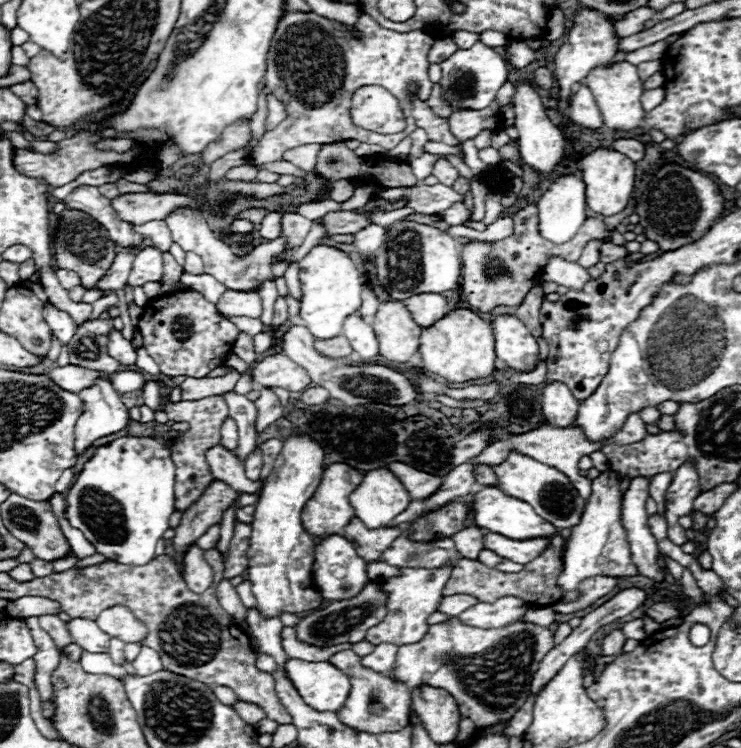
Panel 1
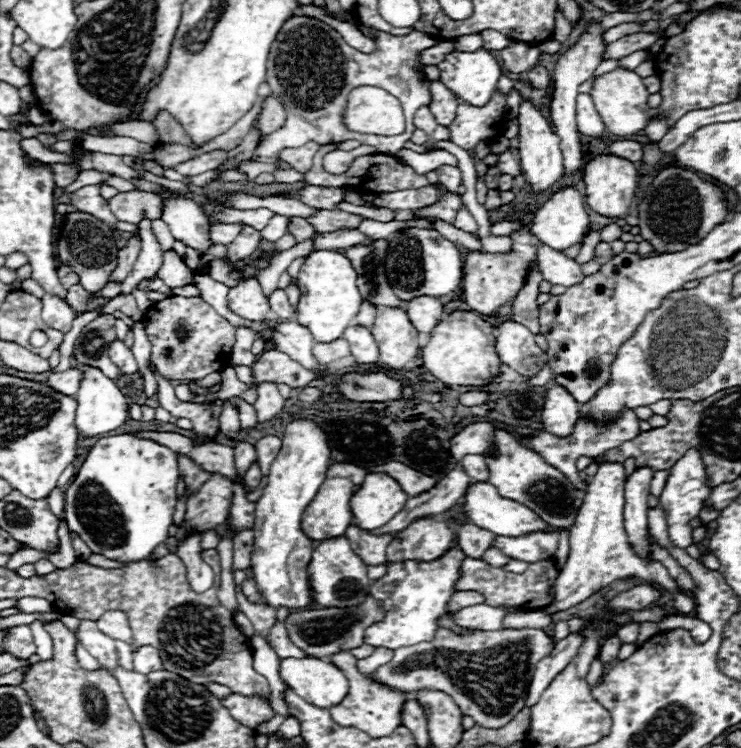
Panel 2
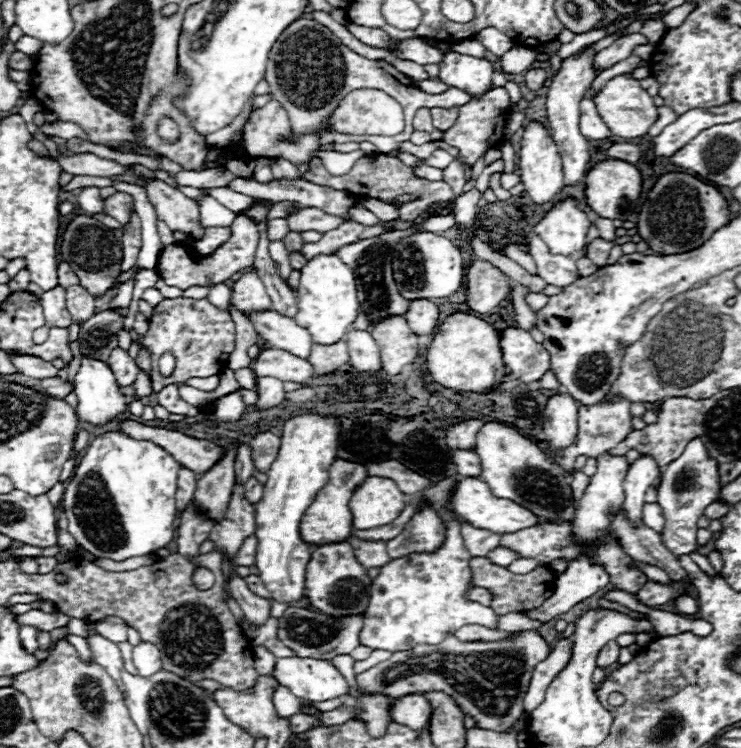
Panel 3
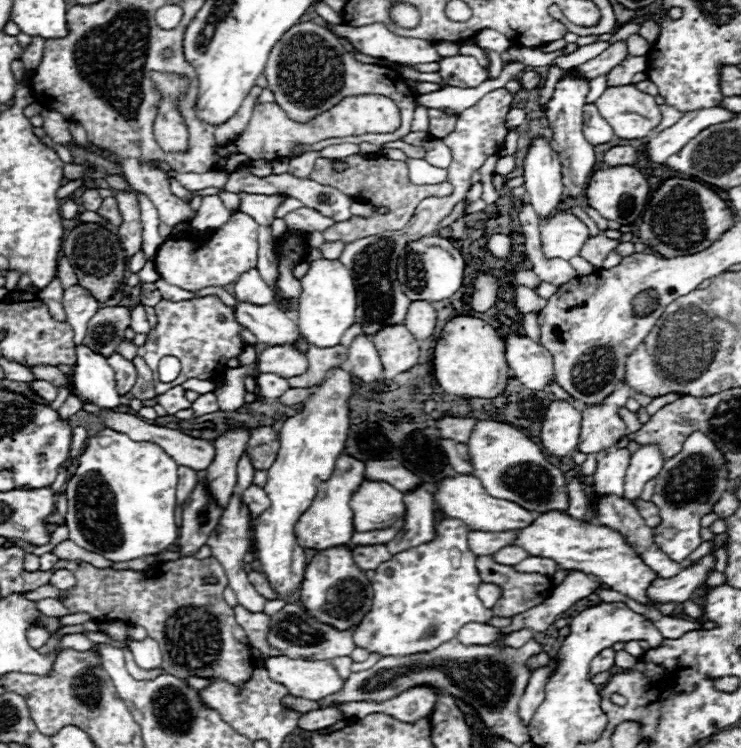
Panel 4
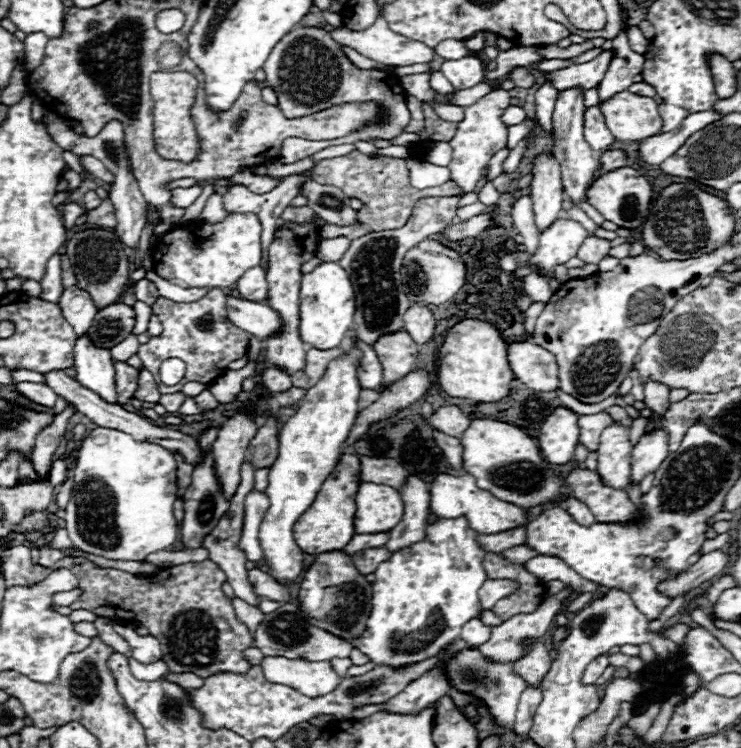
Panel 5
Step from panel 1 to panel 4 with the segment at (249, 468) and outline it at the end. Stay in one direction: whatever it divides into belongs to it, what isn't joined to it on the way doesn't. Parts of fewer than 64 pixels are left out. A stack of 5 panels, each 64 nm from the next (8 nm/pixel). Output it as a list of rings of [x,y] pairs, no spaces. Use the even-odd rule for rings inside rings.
[[[252,484],[252,488],[248,488],[248,492],[244,492],[242,502],[252,512],[252,530],[254,530],[258,516],[270,506],[270,500],[268,500],[268,496],[266,496],[266,492],[262,488],[258,488],[256,484]]]

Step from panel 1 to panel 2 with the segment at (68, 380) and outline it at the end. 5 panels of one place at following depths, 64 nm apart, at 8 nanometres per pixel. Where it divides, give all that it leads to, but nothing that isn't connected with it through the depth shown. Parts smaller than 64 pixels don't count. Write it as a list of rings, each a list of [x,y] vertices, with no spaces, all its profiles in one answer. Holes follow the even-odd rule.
[[[82,366],[70,368],[66,372],[50,372],[46,384],[56,392],[64,392],[66,396],[74,396],[78,392],[80,378],[82,378]]]

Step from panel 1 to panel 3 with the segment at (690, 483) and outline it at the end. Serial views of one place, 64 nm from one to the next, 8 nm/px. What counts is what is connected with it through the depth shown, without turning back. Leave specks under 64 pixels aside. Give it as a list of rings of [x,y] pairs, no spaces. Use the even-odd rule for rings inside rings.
[[[700,438],[690,440],[684,452],[668,466],[662,468],[662,478],[656,488],[656,502],[664,512],[664,528],[660,532],[662,544],[678,558],[690,554],[698,548],[696,532],[698,532],[698,518],[704,516],[706,506],[710,506],[720,494],[720,474],[718,464],[708,456],[708,450]]]

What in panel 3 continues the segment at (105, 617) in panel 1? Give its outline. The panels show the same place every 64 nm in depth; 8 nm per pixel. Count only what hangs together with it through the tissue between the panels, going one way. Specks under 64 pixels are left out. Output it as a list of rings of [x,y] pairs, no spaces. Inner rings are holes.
[[[108,616],[108,618],[100,620],[100,622],[96,622],[96,632],[100,636],[116,642],[116,644],[128,640],[126,630],[128,630],[128,624],[122,618],[118,618],[118,616]]]

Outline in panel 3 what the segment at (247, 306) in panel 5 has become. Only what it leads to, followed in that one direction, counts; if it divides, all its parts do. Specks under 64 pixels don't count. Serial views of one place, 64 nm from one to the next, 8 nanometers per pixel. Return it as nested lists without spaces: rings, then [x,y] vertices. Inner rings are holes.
[[[264,310],[264,312],[252,312],[248,318],[258,336],[266,342],[270,348],[280,348],[288,350],[294,356],[308,358],[310,356],[310,346],[312,338],[308,330],[300,328],[294,318],[286,318],[282,314],[276,314],[274,310]]]

